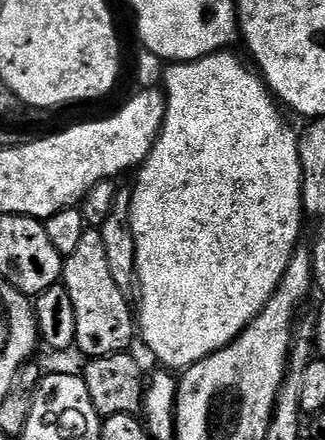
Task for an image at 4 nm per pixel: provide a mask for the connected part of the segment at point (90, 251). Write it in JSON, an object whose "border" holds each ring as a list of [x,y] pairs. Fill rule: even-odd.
{"border":[[[86,230],[84,237],[80,237],[80,245],[76,245],[76,253],[65,256],[60,283],[68,289],[76,309],[74,347],[82,350],[87,360],[121,355],[131,350],[130,342],[136,339],[136,315],[131,304],[130,307],[126,304],[127,292],[122,291],[112,277],[101,230]]]}

